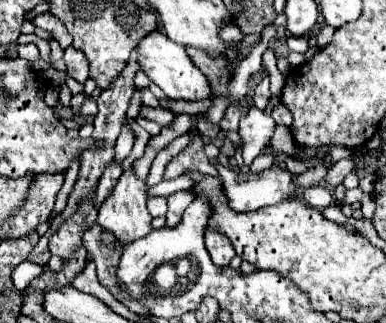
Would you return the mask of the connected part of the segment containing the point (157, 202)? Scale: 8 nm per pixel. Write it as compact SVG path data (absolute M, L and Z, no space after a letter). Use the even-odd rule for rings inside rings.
M150 196L148 198L148 212L152 217L164 216L167 212L167 199L160 196Z

